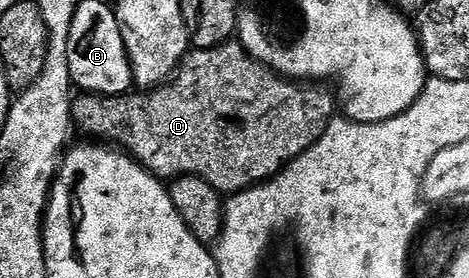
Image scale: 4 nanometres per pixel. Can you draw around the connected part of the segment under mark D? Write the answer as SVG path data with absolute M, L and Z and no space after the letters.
M222 44L209 50L196 50L189 52L183 59L183 65L176 71L175 77L168 84L162 84L148 92L130 92L124 96L101 96L97 102L97 122L101 130L109 134L108 141L124 148L124 151L136 158L151 174L156 174L162 180L172 180L182 176L205 178L222 196L238 194L258 182L265 182L270 177L285 169L293 159L299 157L305 150L311 149L323 136L330 122L335 117L335 94L328 90L328 85L318 84L313 80L290 80L280 76L276 71L270 70L263 63L258 62L245 50L241 44Z

